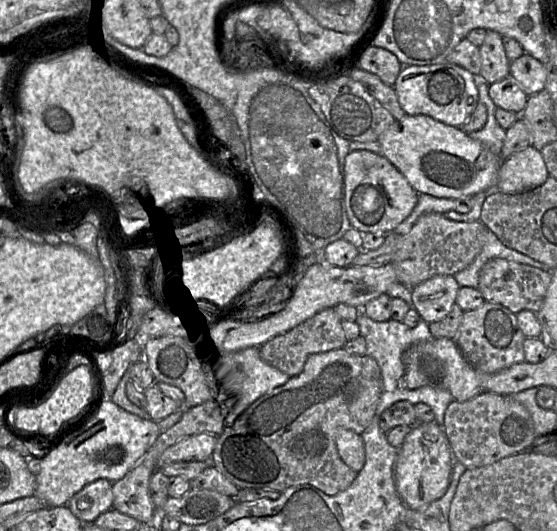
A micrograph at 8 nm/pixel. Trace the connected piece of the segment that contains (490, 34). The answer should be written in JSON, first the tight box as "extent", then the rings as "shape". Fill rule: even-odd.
{"extent":[478,30,509,84],"shape":[[[487,30],[485,39],[479,47],[481,68],[478,78],[488,84],[509,76],[509,64],[502,43],[502,36],[493,30]]]}

